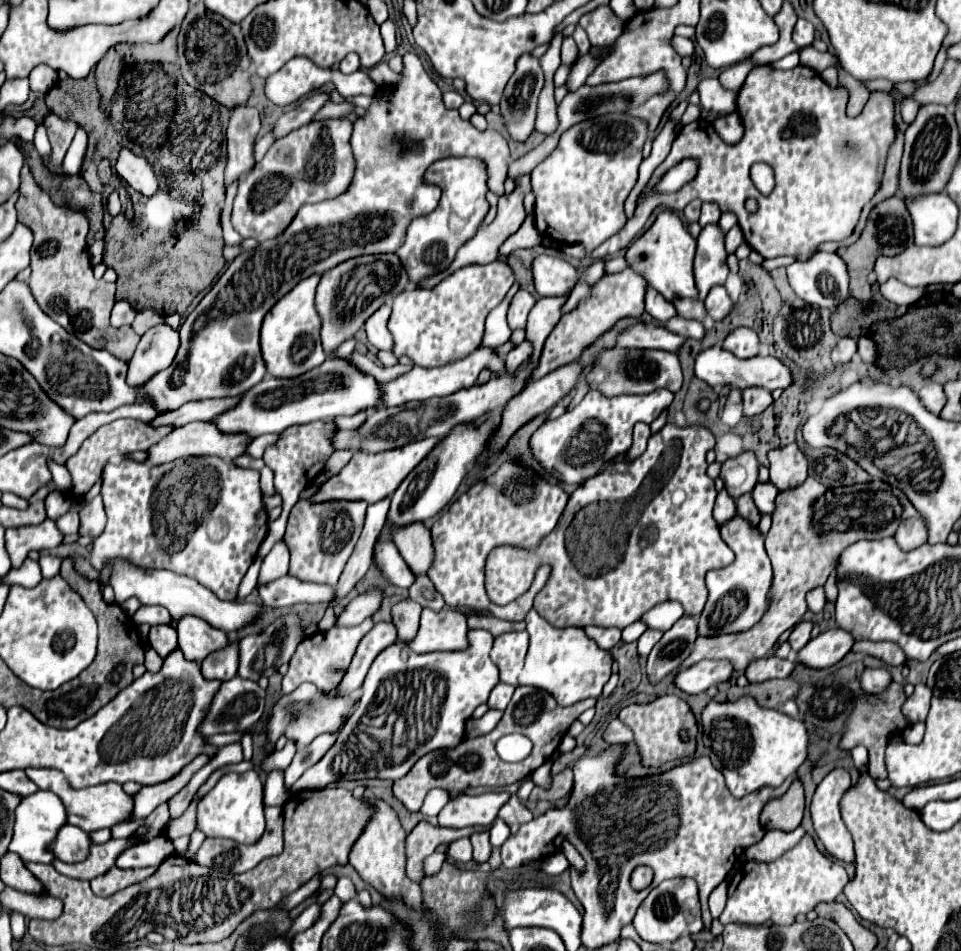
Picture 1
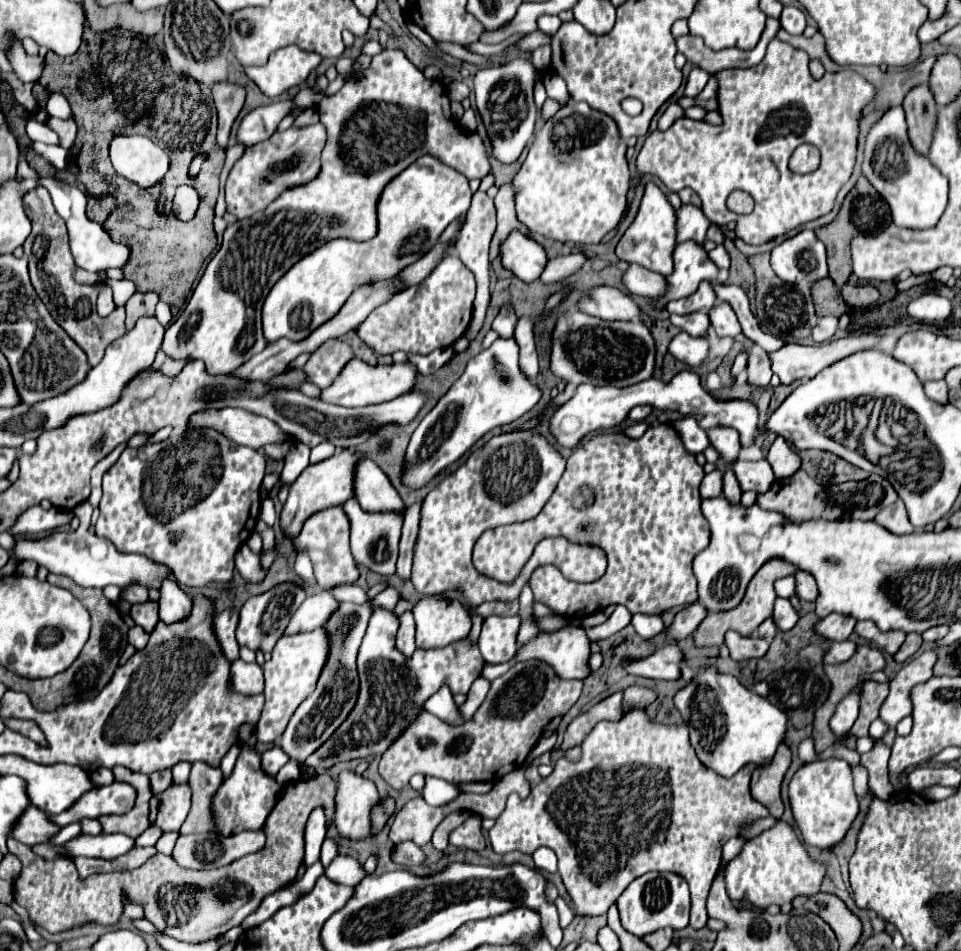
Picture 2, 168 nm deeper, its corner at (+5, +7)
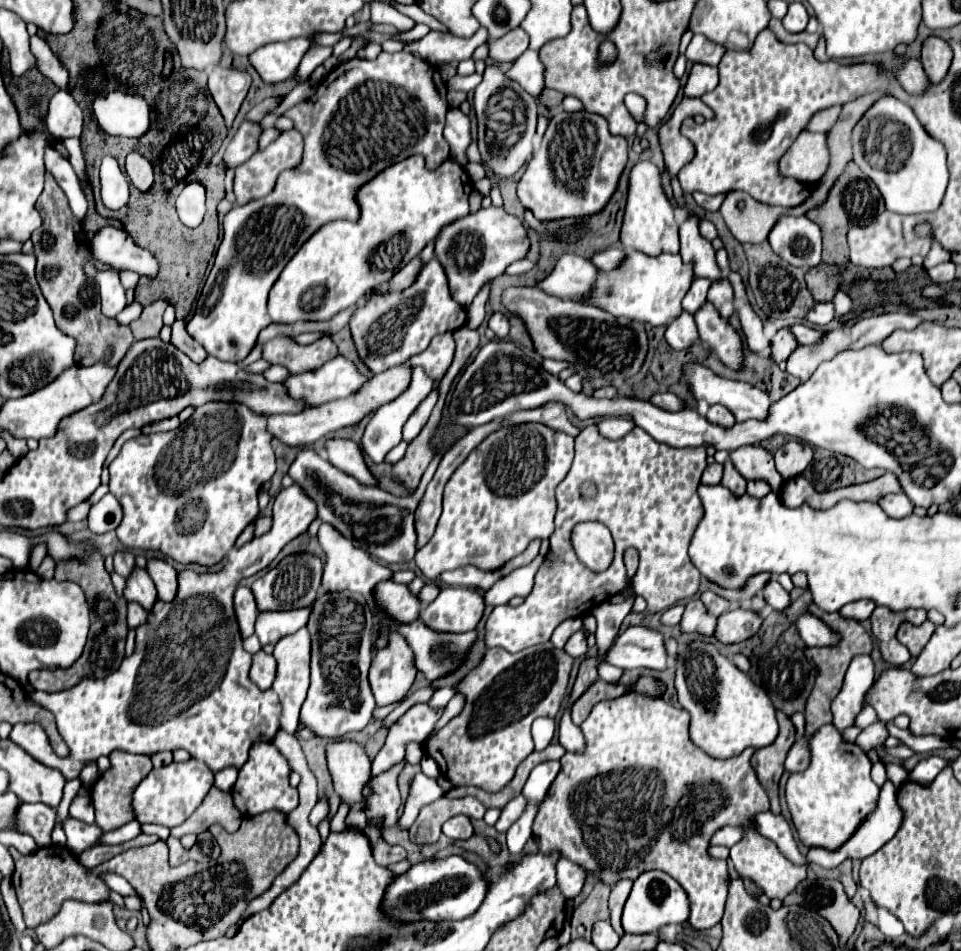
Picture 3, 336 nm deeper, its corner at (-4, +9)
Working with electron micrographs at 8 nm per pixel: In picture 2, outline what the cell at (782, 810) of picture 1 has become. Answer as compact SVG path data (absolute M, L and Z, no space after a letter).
M781 742L773 760L765 766L757 766L751 776L753 798L763 806L767 806L769 814L775 818L781 818L783 814L783 802L781 802L779 790L789 764L791 764L791 750L785 742Z

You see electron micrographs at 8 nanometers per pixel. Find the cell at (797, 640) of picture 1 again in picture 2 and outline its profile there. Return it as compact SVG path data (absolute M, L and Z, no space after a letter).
M777 598L775 606L773 606L773 622L779 630L791 630L795 626L795 622L799 620L797 610L791 606L791 602L787 598Z

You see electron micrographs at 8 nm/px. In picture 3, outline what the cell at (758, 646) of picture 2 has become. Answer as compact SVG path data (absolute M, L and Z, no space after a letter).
M734 608L718 618L716 638L722 644L738 644L758 634L760 626L762 626L762 618L758 614L744 608Z

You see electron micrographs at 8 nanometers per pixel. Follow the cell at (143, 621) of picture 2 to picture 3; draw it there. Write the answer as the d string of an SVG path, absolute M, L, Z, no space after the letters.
M136 568L136 570L132 572L132 576L126 580L124 598L126 598L128 602L140 604L146 612L152 610L152 604L156 604L158 592L156 592L156 586L152 584L152 578L148 576L146 570Z

